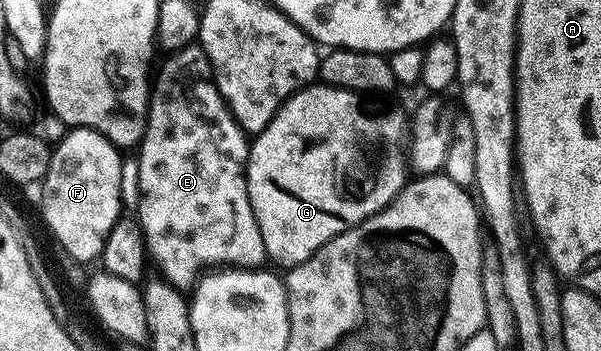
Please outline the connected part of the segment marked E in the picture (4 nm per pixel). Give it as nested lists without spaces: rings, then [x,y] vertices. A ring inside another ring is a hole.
[[[193,43],[169,52],[165,57],[168,58],[164,66],[155,70],[150,85],[148,122],[144,128],[144,138],[138,146],[138,220],[148,256],[153,262],[156,260],[160,268],[159,276],[170,282],[173,288],[188,291],[195,286],[201,274],[217,267],[261,268],[268,261],[268,252],[262,243],[262,231],[258,231],[258,219],[254,219],[248,198],[246,166],[250,141],[212,79],[206,51],[199,43]]]

